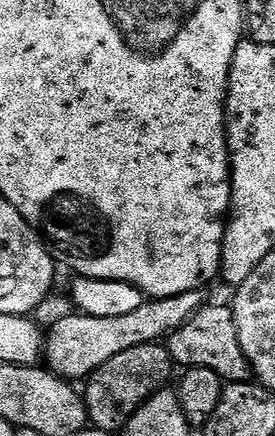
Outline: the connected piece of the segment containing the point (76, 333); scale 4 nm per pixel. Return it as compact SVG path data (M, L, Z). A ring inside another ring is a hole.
M203 289L182 292L169 298L146 300L142 308L127 316L90 316L71 312L60 318L46 334L46 366L52 373L65 380L87 380L106 360L118 356L118 352L130 352L142 344L159 343L167 339L180 326L206 305Z

